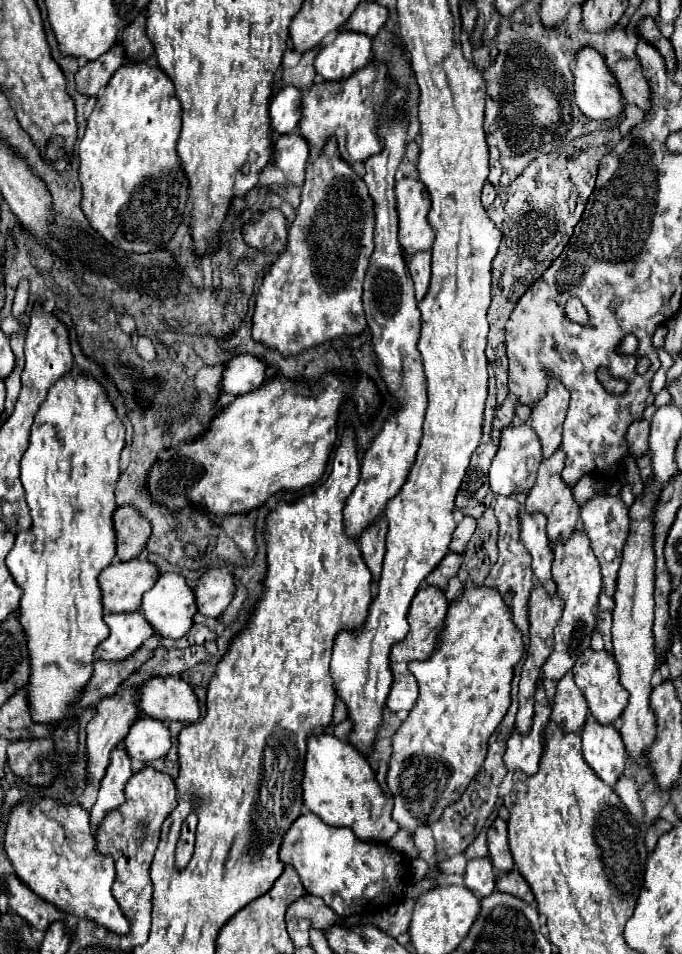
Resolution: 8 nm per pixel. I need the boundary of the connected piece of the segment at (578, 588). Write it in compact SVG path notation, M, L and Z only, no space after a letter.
M576 529L568 541L556 543L552 575L564 599L564 613L554 629L554 651L548 657L548 661L542 665L544 687L550 701L556 693L556 683L572 669L572 665L576 663L576 657L588 651L590 637L596 629L596 607L598 607L598 595L602 593L602 573L600 573L596 555L590 549L588 535L582 529Z

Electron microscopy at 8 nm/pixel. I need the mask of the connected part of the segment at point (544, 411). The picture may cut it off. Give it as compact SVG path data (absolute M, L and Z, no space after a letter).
M550 379L544 399L540 399L532 407L532 423L530 425L542 439L544 457L550 457L560 447L562 423L566 417L568 401L570 401L568 389L558 379Z

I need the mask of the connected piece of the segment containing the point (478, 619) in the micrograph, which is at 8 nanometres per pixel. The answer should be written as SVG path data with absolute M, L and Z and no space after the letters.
M466 585L464 595L450 603L446 615L444 637L432 657L426 661L412 661L408 667L418 679L420 695L412 707L408 719L402 723L398 733L392 737L392 759L388 769L388 787L394 793L394 821L414 835L420 825L430 825L438 821L442 811L456 803L464 789L472 783L472 777L480 771L486 757L488 737L500 725L504 713L510 707L510 681L514 665L524 653L522 635L512 623L512 615L498 595L496 589L484 589Z

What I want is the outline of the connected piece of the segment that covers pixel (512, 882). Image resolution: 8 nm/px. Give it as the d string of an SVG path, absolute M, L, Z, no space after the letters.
M512 869L512 871L508 871L508 873L498 873L496 889L502 891L502 893L520 897L520 899L526 901L526 903L534 903L534 901L536 901L534 895L532 895L530 885L524 881L524 877L520 875L518 869Z

